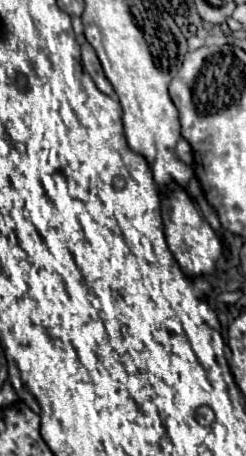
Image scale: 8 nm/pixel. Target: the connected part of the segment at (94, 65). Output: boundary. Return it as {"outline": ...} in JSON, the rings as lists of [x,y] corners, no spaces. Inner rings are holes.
{"outline":[[[82,43],[80,51],[82,51],[82,65],[84,65],[84,71],[88,71],[88,75],[92,77],[92,81],[96,83],[96,87],[98,87],[102,93],[106,93],[106,95],[110,95],[110,97],[114,99],[116,93],[114,93],[112,85],[108,83],[108,79],[106,79],[102,67],[100,67],[100,61],[98,61],[96,51],[92,49],[92,45],[90,45],[90,43]]]}

